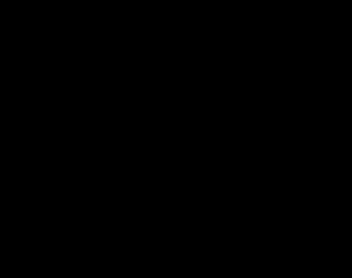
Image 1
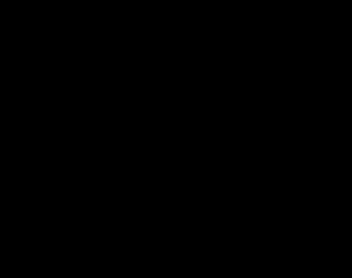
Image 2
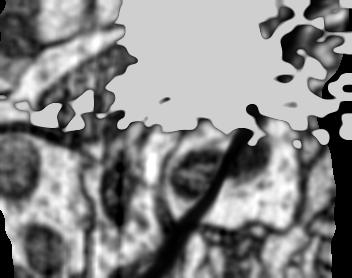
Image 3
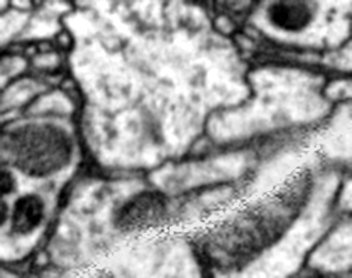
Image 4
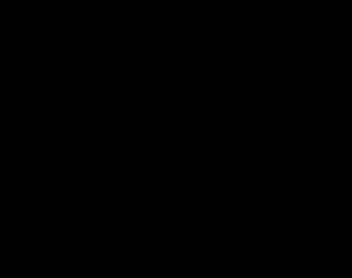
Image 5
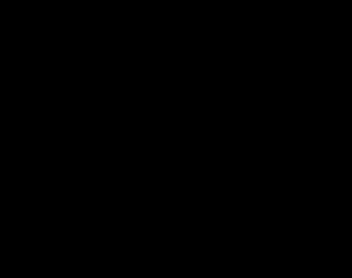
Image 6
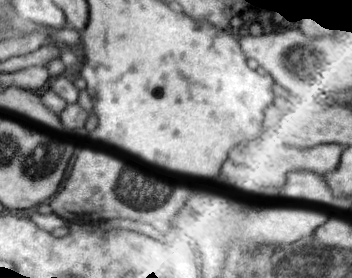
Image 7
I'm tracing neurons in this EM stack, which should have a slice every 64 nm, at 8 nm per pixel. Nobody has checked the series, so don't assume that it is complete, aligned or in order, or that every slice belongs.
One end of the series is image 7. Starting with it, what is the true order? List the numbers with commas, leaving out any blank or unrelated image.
7, 4, 3

